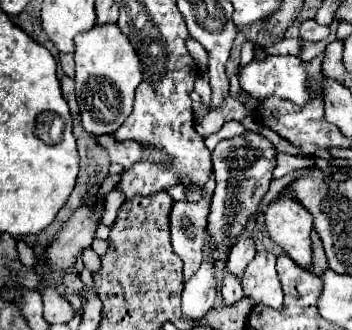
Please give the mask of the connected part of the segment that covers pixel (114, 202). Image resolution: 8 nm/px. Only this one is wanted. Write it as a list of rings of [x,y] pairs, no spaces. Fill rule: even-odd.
[[[112,190],[112,192],[108,192],[108,196],[106,196],[106,206],[104,206],[104,214],[102,214],[102,224],[106,224],[106,226],[112,226],[114,224],[114,218],[116,218],[116,212],[118,212],[118,208],[124,204],[124,194],[122,192],[118,192],[118,190]]]

